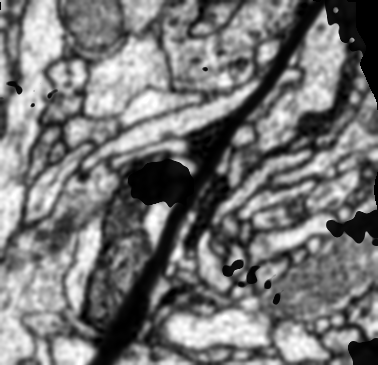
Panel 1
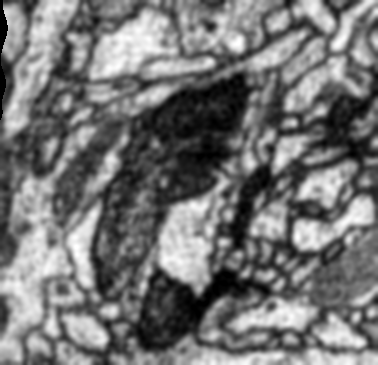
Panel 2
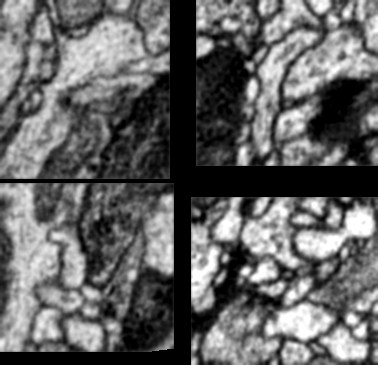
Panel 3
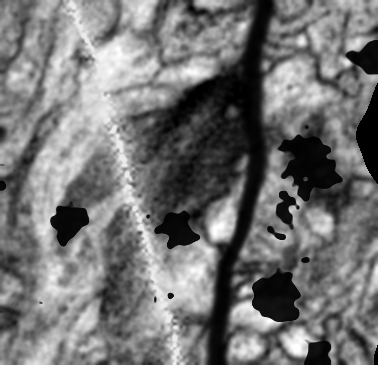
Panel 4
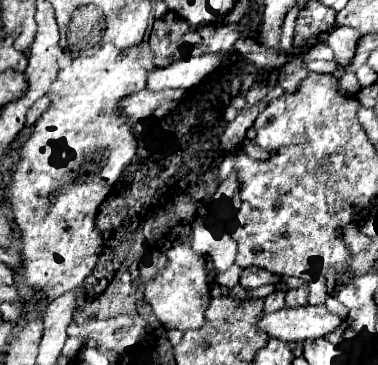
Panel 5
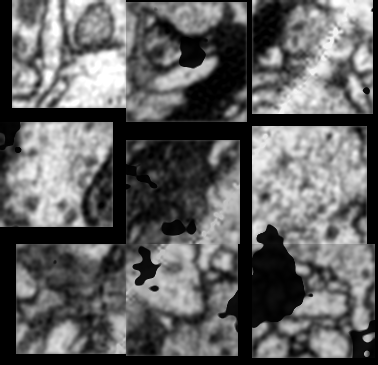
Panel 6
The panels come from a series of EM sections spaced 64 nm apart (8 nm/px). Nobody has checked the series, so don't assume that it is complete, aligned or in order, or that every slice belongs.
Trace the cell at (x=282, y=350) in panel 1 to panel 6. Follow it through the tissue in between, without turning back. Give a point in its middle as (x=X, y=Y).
(x=328, y=345)

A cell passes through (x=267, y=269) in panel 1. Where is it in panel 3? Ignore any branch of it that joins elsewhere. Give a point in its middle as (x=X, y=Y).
(x=298, y=287)

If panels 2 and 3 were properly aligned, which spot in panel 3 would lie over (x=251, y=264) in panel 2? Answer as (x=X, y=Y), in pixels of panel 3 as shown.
(x=252, y=279)

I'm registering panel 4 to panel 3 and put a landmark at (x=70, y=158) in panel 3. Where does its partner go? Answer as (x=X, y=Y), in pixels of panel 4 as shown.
(x=88, y=191)

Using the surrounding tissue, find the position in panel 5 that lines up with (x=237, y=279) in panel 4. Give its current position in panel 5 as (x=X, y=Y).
(x=261, y=292)

